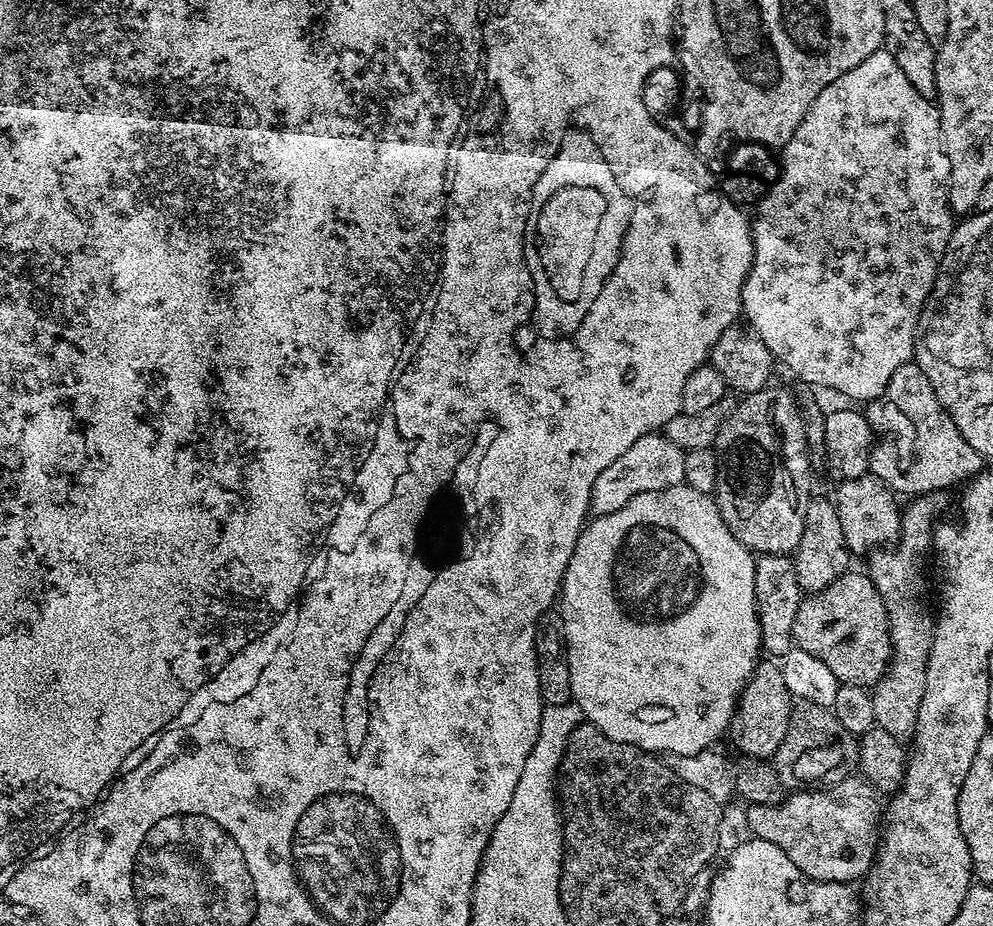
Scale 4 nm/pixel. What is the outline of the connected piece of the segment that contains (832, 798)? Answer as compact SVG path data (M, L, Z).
M853 774L849 780L840 780L836 784L836 792L828 788L825 792L808 792L812 790L796 790L780 804L754 804L747 810L748 828L753 837L758 840L771 842L778 846L802 874L818 882L834 882L835 884L851 885L852 880L867 877L872 863L876 861L876 849L882 821L886 815L886 800L870 781Z

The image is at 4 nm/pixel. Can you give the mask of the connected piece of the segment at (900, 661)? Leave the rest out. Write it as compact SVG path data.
M920 498L903 509L898 543L891 550L877 551L872 565L866 568L878 594L882 594L882 600L886 602L892 635L892 658L888 672L872 692L874 714L878 727L901 742L911 741L916 734L916 720L926 690L926 670L934 639L934 612L932 616L923 568L924 555L934 544L932 519L936 516L936 508L930 501Z

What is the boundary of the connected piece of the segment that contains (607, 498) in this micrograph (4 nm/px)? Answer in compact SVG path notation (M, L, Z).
M664 434L643 436L606 468L600 475L596 489L592 491L591 511L596 516L605 516L614 510L622 510L630 498L638 494L646 494L650 490L666 490L670 486L684 483L684 475L688 466L686 452L670 442Z

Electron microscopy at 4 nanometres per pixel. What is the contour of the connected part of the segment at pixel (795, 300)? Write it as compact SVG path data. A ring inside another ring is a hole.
M881 50L870 54L870 58L866 58L866 62L862 62L859 66L854 66L854 70L842 74L842 78L834 78L834 82L830 82L830 86L826 86L826 90L822 90L822 94L818 94L818 98L814 98L814 106L810 106L810 110L806 110L806 118L802 118L798 130L794 130L794 134L785 142L779 156L780 180L770 184L766 194L760 199L759 204L755 205L756 220L754 216L754 219L751 221L754 262L752 263L750 274L744 283L742 298L740 299L743 315L746 317L746 320L748 316L749 322L747 321L747 323L750 325L751 331L759 336L760 341L769 348L773 357L779 363L781 360L798 379L805 380L808 384L817 384L820 388L833 388L834 391L841 392L842 395L849 396L852 400L864 400L863 402L879 400L883 397L888 384L892 381L894 372L913 359L916 350L916 338L920 327L920 316L923 315L924 308L932 296L932 288L936 285L936 275L940 273L940 264L944 261L944 255L948 252L948 243L952 241L954 213L948 201L950 158L946 158L944 140L940 137L940 109L933 101L922 98L922 94L918 94L918 90L914 90L914 86L910 86L906 74L902 74L901 68L898 67L898 62L894 62L894 58L888 51Z

